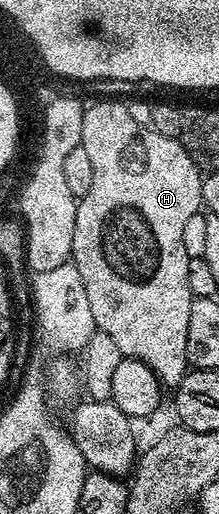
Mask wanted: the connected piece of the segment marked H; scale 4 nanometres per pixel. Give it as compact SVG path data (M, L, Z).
M98 100L87 107L82 113L82 142L80 145L92 162L92 186L88 194L77 201L76 222L72 234L72 250L70 255L73 264L80 270L80 278L84 278L84 290L88 290L88 306L92 306L94 327L99 332L108 334L120 346L123 357L139 360L151 368L167 389L173 390L186 377L186 343L188 342L188 310L190 309L190 287L188 286L188 262L190 255L184 250L184 225L188 218L202 208L202 178L203 173L181 140L173 136L165 136L155 128L145 128L129 113L127 105L118 100Z

